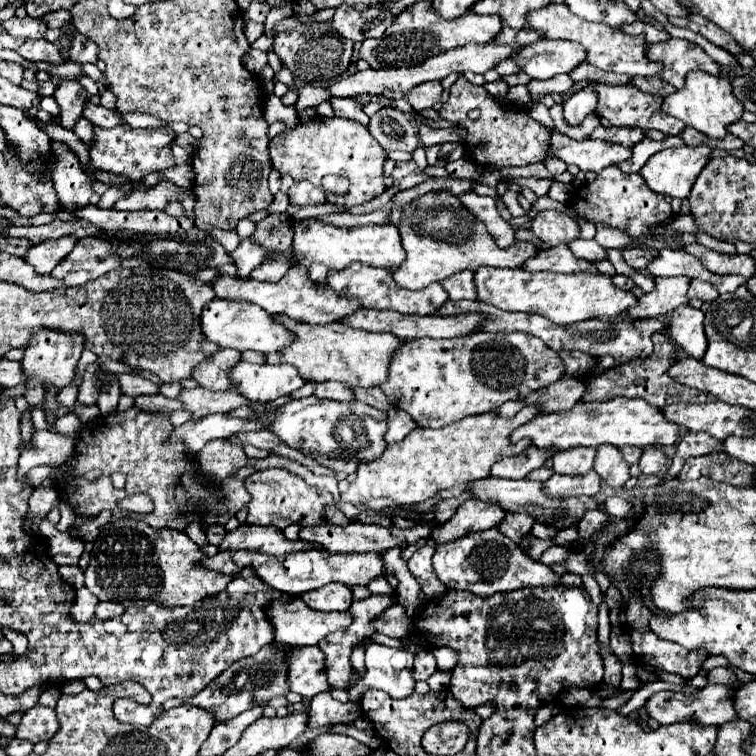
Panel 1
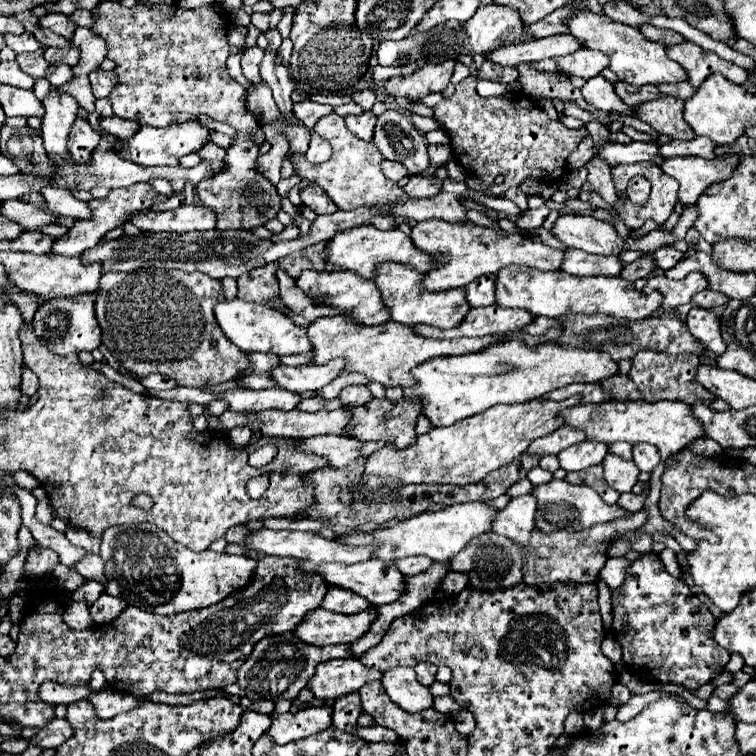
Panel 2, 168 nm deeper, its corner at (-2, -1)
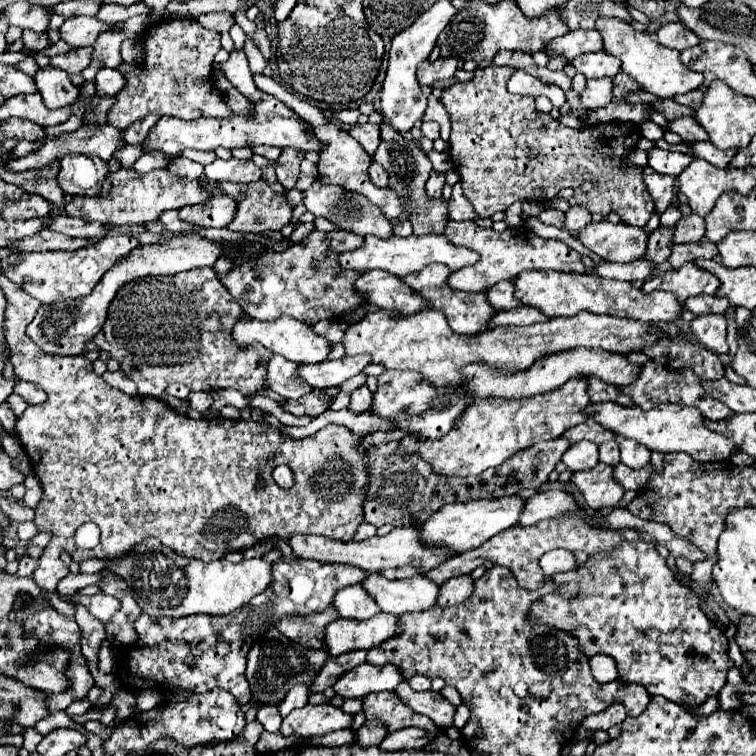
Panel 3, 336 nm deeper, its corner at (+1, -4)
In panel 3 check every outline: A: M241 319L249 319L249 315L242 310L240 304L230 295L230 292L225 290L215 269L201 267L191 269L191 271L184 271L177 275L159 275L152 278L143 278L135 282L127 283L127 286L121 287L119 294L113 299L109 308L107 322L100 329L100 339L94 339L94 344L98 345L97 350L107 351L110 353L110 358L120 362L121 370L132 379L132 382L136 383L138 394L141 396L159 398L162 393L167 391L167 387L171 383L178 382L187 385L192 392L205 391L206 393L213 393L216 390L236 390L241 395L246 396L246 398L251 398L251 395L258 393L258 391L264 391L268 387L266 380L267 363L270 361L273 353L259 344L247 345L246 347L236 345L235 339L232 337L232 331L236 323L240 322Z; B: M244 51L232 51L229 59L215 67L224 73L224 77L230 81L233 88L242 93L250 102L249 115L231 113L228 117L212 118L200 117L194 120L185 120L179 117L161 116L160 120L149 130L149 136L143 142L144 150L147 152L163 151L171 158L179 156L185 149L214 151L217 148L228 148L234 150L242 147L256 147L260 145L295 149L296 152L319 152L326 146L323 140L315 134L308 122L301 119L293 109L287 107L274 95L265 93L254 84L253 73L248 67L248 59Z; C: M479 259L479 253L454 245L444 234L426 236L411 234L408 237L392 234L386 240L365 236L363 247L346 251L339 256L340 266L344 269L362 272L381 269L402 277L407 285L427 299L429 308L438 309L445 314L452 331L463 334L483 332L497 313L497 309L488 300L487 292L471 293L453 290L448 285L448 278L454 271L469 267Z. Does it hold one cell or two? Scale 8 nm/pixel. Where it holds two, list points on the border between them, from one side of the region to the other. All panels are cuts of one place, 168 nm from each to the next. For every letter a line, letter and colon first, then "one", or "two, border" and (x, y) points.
A: one
B: one
C: two, border (453, 271), (443, 263), (431, 262), (419, 270), (406, 274), (403, 278)

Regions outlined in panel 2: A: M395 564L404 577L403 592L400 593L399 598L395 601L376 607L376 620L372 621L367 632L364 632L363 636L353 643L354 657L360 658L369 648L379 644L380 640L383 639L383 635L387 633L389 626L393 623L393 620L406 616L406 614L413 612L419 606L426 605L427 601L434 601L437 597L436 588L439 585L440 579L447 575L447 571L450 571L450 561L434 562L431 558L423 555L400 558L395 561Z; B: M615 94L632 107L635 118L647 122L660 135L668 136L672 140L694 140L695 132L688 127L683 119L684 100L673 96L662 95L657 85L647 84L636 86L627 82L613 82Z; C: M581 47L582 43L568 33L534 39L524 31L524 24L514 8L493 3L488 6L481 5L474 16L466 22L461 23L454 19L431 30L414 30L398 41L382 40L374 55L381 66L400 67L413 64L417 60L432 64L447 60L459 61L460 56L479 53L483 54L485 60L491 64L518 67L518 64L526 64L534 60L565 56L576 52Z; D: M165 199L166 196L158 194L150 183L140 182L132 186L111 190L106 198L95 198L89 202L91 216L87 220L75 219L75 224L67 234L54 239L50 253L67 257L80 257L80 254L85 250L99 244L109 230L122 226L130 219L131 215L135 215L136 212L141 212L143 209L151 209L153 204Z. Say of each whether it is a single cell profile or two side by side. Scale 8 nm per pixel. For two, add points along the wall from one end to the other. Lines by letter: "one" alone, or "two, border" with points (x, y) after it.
A: two, border (434, 562), (426, 570), (404, 577)
B: two, border (661, 95), (641, 101), (632, 107)
C: two, border (533, 39), (530, 38), (519, 43), (502, 45), (492, 48), (483, 54)
D: one

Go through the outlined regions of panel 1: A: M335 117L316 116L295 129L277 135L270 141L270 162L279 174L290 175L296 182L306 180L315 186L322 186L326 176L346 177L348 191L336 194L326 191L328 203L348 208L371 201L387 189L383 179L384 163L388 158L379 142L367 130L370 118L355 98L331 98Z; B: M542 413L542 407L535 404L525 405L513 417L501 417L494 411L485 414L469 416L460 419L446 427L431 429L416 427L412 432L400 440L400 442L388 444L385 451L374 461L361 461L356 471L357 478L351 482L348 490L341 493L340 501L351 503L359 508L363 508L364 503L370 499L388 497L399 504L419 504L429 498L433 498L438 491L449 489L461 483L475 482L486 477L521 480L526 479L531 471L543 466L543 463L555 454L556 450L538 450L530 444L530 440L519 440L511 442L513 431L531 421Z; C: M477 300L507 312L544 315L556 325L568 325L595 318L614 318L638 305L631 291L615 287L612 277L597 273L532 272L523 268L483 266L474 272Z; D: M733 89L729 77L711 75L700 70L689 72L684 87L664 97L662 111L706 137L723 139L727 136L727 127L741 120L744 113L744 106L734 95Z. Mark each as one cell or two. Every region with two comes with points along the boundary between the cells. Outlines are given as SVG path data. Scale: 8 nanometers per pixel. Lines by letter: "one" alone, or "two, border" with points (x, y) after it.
A: two, border (335, 116), (354, 120), (366, 126)
B: two, border (530, 445), (516, 454), (505, 456), (498, 460), (490, 468), (490, 475)
C: one
D: one

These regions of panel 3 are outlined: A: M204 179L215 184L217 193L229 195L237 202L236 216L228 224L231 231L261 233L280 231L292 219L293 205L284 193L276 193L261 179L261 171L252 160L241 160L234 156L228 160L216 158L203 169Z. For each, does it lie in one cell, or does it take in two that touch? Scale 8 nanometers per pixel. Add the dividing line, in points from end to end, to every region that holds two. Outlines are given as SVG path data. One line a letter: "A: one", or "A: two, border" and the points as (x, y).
A: two, border (260, 179), (252, 181), (220, 181), (216, 185)

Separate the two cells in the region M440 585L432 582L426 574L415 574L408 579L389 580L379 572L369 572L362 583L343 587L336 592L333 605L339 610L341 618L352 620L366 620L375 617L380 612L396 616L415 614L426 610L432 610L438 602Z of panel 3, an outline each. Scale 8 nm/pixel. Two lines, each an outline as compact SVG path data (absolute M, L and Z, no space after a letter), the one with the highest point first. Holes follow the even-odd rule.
M369 572L361 584L374 596L381 612L396 616L432 610L440 593L440 585L419 573L408 579L389 580L379 572Z
M360 583L337 591L333 605L339 610L341 618L352 620L366 620L381 612L381 607L374 600L374 596Z

